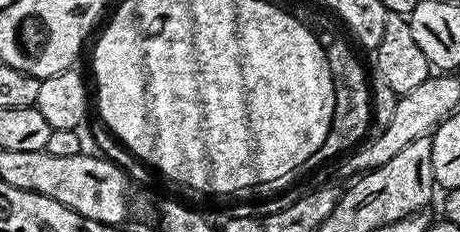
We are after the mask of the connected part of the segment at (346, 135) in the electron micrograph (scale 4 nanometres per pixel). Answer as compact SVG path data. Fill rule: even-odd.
M342 40L327 43L325 49L334 87L334 109L328 138L324 138L324 146L320 146L318 151L319 161L330 160L333 156L341 157L347 150L363 143L368 136L366 131L371 131L372 128L371 77L368 75L368 68L362 65L361 58Z

